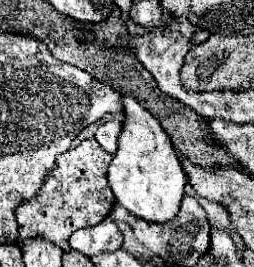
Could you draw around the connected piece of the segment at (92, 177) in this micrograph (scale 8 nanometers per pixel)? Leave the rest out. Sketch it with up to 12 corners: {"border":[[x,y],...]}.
{"border":[[94,140],[60,154],[16,210],[18,244],[70,248],[108,216],[112,156]]}

